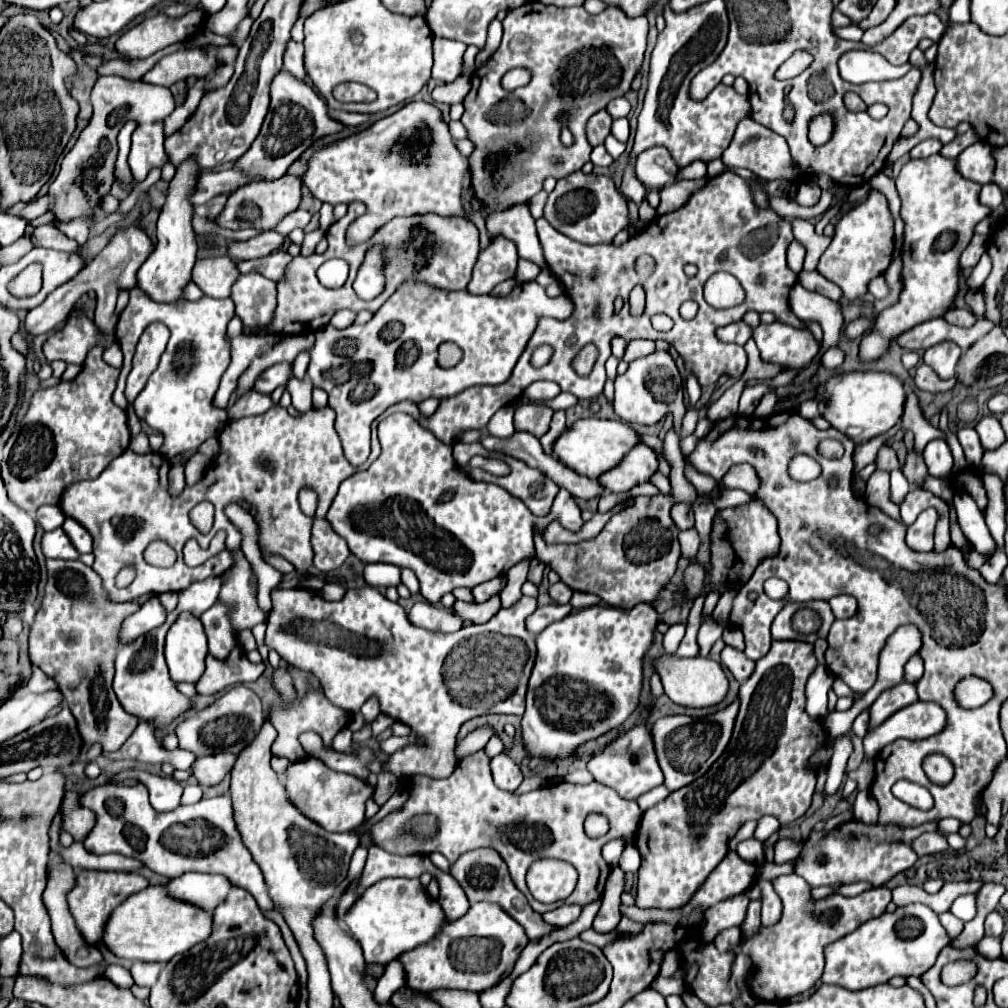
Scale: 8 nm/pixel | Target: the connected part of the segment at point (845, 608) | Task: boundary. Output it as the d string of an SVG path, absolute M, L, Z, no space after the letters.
M836 595L832 597L830 601L830 607L832 607L832 613L836 619L846 619L846 617L852 617L856 613L856 599L852 595Z

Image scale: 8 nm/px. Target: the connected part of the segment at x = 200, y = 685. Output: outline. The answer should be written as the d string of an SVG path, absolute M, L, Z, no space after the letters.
M242 649L230 651L230 655L224 661L214 659L208 653L206 671L202 673L202 679L198 679L194 687L198 695L214 695L230 685L252 683L262 673L264 673L264 663L256 663L256 665L250 663Z

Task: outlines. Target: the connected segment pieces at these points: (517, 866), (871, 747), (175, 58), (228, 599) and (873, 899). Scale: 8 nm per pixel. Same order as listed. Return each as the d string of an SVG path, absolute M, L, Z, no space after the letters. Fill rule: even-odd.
M480 749L478 753L470 753L462 759L458 759L458 765L454 773L442 781L426 779L422 775L410 777L410 795L402 809L388 813L384 819L376 821L368 833L376 847L382 847L388 853L396 855L430 855L434 851L442 853L450 863L458 859L458 855L478 849L478 847L492 847L498 851L498 855L508 865L510 877L514 879L514 885L526 895L530 907L536 913L552 911L556 905L544 905L538 903L526 887L526 871L530 863L536 859L552 857L552 859L564 859L572 863L578 871L578 889L567 898L568 903L588 905L596 899L600 899L604 889L604 861L600 855L600 849L604 843L620 837L632 837L638 829L642 811L634 801L622 799L616 791L602 783L588 783L588 785L574 785L568 781L546 785L542 789L530 791L530 793L510 793L502 791L492 781L490 771L490 757ZM432 813L438 817L438 835L436 839L400 839L398 831L402 825L412 819L414 815ZM592 813L600 813L608 819L610 829L602 837L588 837L584 833L584 819Z
M916 701L890 715L882 727L864 737L864 755L874 757L896 739L924 739L946 727L946 711L934 701Z
M180 49L174 51L170 55L164 55L144 77L142 81L146 83L154 83L154 85L174 85L180 79L186 79L191 75L208 75L210 71L214 71L216 67L216 59L208 57L202 49L198 51L188 51L188 49Z
M244 553L234 559L234 567L224 573L224 583L218 599L232 607L230 625L238 635L244 629L252 629L258 623L266 621L266 613L258 607L256 591L250 587L250 563Z
M780 875L771 881L782 901L782 919L774 927L760 927L754 935L746 939L742 936L739 947L748 951L752 957L752 970L748 978L753 997L760 1002L785 1002L790 997L800 994L820 979L824 971L824 947L828 943L838 941L846 933L854 931L860 923L874 919L886 911L892 895L888 887L874 887L858 897L844 897L844 895L830 895L824 899L812 899L812 887L800 875Z

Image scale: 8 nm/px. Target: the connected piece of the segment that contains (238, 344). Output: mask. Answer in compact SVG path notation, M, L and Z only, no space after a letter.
M234 335L232 337L232 341L230 341L230 365L228 365L226 373L222 375L220 389L218 389L218 393L214 397L214 403L218 407L226 409L226 403L228 403L232 391L238 385L238 377L246 371L250 361L260 357L262 353L266 353L280 339L282 339L280 335L262 335L262 337L256 337L256 335L254 337Z

